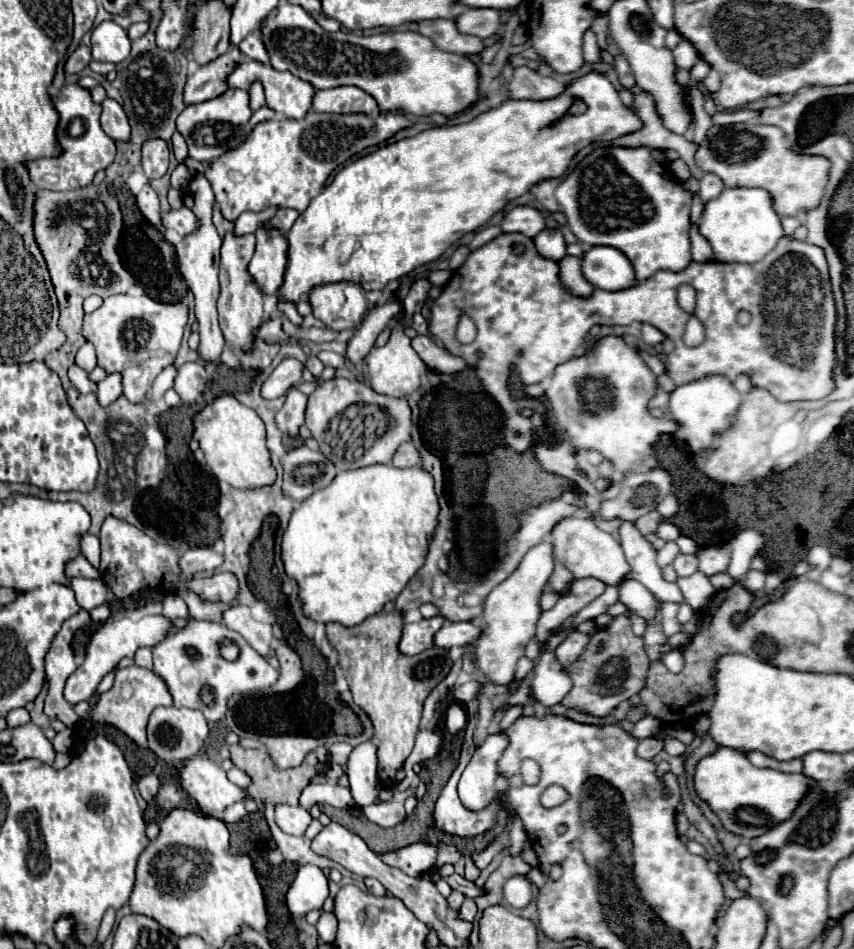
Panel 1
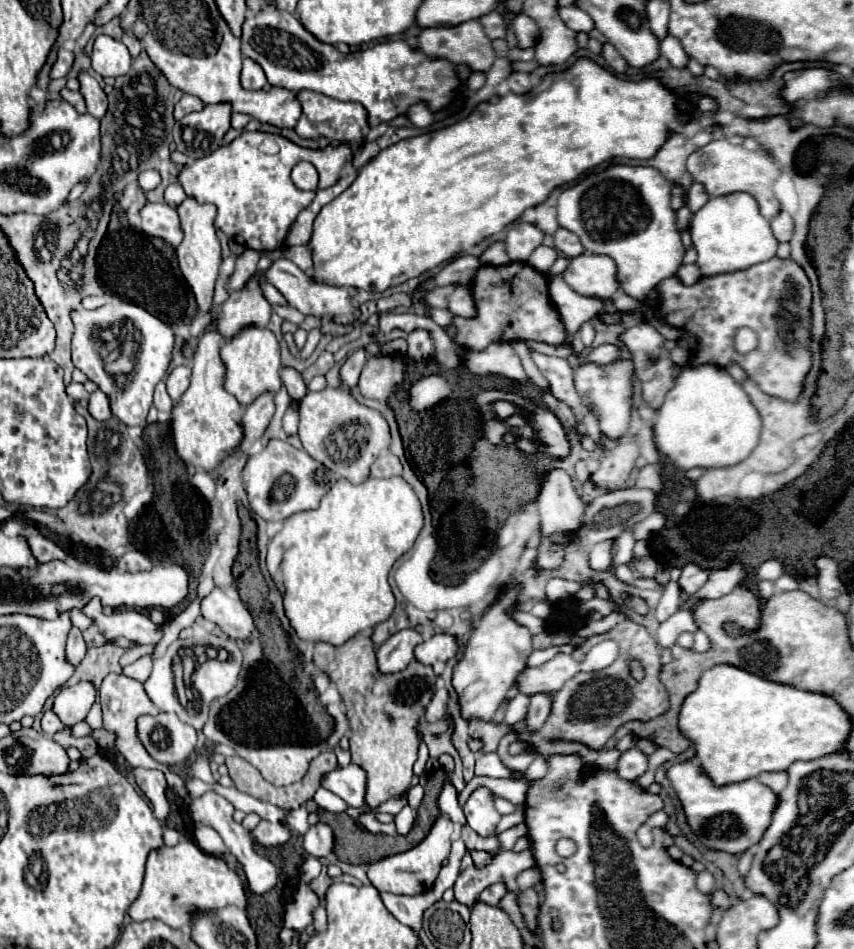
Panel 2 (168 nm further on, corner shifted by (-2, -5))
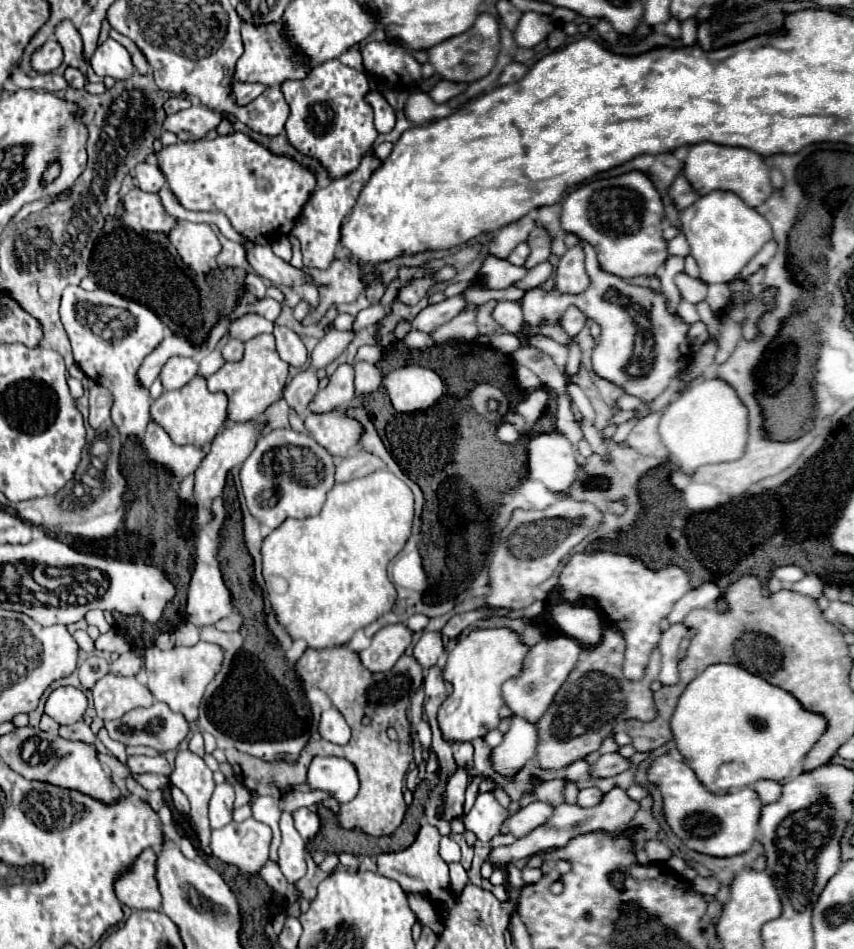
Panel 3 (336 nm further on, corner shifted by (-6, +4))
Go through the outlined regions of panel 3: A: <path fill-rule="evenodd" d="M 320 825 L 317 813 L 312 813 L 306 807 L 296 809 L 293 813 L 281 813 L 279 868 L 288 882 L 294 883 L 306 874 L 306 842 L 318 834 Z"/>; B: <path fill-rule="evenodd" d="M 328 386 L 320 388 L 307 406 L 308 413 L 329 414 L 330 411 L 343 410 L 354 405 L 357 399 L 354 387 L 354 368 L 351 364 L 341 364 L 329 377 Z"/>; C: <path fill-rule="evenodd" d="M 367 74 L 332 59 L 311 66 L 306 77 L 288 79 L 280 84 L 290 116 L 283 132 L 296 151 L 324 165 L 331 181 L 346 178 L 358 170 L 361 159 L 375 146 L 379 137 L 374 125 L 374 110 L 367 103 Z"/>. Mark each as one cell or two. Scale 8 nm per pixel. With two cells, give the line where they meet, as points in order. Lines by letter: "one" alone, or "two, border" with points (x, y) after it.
A: two, border (292, 813), (293, 826), (305, 842)
B: one
C: one

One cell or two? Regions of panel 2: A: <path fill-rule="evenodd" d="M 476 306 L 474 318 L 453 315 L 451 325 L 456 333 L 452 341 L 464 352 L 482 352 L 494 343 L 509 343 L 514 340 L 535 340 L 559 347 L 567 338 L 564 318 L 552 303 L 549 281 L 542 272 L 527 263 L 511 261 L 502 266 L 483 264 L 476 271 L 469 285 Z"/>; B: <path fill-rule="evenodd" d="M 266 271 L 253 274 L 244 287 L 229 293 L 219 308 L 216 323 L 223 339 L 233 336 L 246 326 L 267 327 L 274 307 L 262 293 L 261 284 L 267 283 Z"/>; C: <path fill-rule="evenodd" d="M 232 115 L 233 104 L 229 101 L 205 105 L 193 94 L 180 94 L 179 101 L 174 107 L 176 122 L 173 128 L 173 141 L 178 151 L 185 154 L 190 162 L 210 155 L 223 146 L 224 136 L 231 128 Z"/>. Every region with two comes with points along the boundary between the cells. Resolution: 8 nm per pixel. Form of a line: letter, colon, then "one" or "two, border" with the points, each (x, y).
A: one
B: one
C: two, border (205, 107), (196, 111), (190, 111), (176, 121)

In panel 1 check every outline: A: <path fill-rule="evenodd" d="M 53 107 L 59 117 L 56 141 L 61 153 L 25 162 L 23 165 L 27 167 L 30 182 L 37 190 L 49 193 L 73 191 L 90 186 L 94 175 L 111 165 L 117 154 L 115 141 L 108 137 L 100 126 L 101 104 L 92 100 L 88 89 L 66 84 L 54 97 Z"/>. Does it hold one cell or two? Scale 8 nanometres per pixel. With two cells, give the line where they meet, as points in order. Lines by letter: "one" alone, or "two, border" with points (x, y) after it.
A: one

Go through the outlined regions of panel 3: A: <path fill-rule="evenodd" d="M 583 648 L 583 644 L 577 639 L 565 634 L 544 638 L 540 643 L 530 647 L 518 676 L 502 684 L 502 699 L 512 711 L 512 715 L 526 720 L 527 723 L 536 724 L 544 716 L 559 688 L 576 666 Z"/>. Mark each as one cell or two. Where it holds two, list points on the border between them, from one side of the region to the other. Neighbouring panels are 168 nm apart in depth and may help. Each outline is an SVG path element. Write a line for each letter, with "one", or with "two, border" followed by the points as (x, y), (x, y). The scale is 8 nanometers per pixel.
A: one

